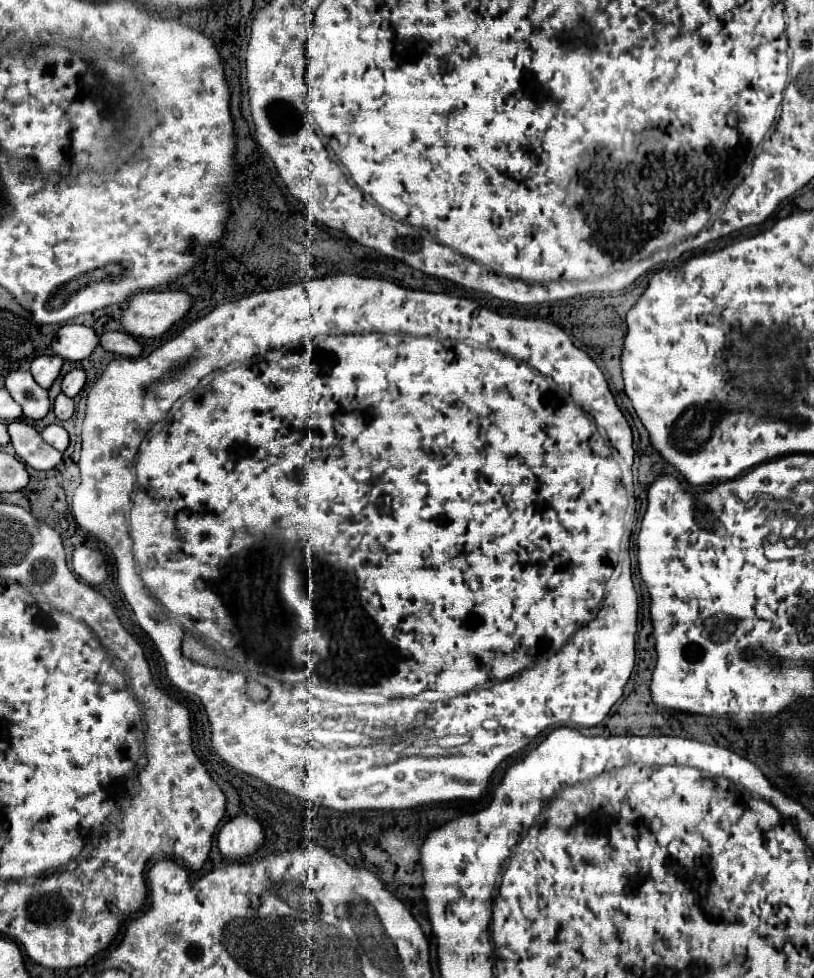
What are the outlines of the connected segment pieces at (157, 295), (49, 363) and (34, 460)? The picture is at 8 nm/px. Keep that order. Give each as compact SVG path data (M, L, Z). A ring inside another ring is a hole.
M139 292L121 314L123 328L135 338L155 338L167 332L191 308L185 292Z
M39 356L31 362L31 374L41 388L49 390L61 372L61 366L63 360L59 356Z
M9 422L9 436L17 456L33 470L51 470L61 462L61 452L51 448L33 426Z

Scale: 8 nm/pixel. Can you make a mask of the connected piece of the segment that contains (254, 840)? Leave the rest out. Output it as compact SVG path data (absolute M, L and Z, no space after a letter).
M237 814L219 830L217 844L225 858L243 860L263 844L263 828L255 818Z

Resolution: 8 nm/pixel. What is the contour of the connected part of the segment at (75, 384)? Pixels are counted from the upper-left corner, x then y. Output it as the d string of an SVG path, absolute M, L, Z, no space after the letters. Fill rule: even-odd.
M71 370L63 382L61 382L61 388L63 388L63 394L69 396L69 398L75 398L79 394L79 390L83 388L85 384L85 372L83 370Z

